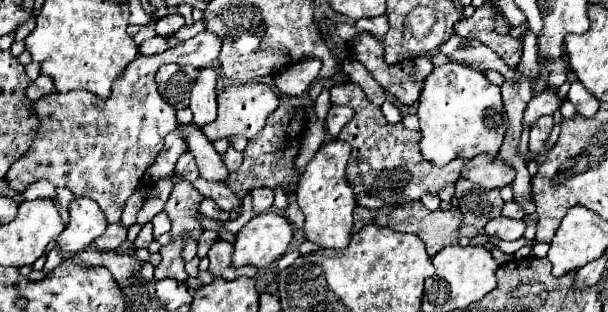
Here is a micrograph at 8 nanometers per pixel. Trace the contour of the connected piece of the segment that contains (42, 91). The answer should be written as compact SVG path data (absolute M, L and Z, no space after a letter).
M40 74L40 76L38 76L36 80L32 80L30 86L26 88L26 96L28 96L30 100L38 100L38 98L42 98L42 96L54 92L54 90L56 90L56 88L54 88L54 82L52 82L48 76Z

